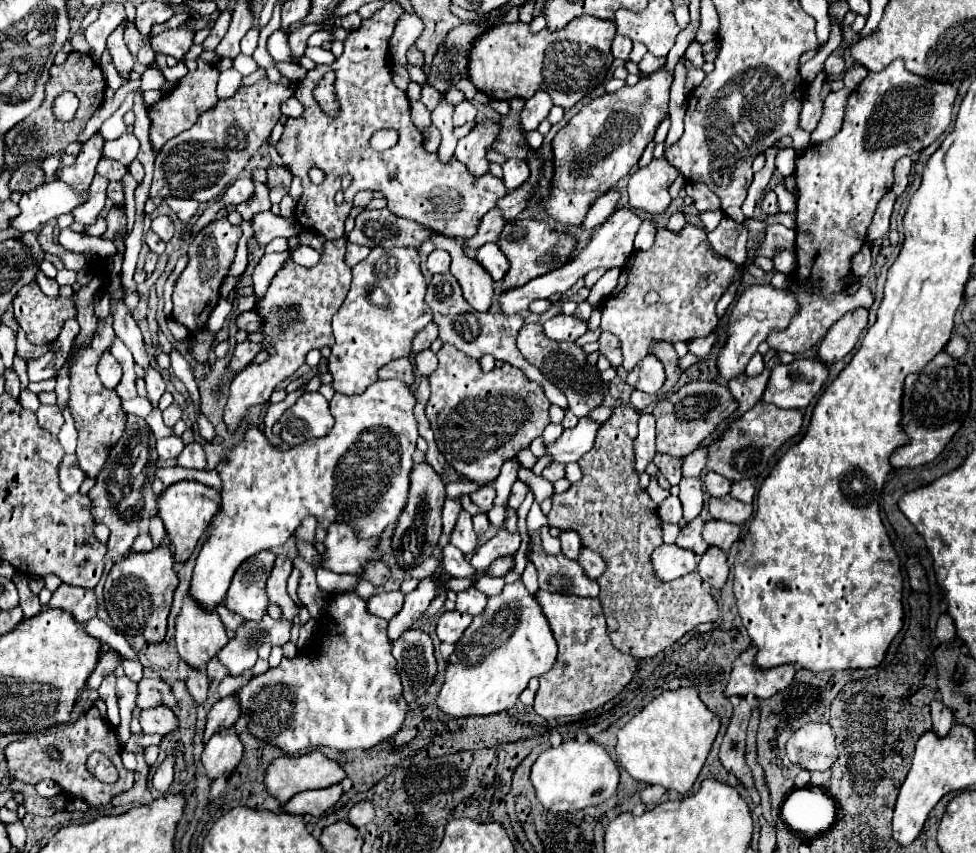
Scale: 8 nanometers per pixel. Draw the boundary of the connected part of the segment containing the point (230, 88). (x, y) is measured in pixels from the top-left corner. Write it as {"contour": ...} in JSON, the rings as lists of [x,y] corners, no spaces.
{"contour":[[[234,67],[228,69],[228,71],[222,71],[220,81],[218,81],[218,97],[220,99],[232,97],[240,87],[240,79],[242,79],[242,75]]]}

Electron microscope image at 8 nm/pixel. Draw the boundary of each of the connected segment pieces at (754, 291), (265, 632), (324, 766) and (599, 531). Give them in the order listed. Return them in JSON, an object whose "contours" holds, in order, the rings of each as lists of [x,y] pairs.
{"contours":[[[[752,285],[748,287],[736,301],[732,313],[730,313],[730,325],[728,325],[728,337],[724,347],[720,349],[718,357],[718,371],[720,379],[728,381],[732,377],[738,377],[744,373],[744,367],[748,365],[750,357],[756,353],[758,345],[766,341],[766,337],[772,331],[784,331],[792,317],[796,315],[796,297],[794,293],[786,289],[774,289],[772,285]]],[[[264,615],[262,621],[246,621],[236,631],[236,639],[218,653],[218,659],[224,667],[230,669],[230,675],[240,675],[246,669],[252,669],[256,663],[258,647],[264,643],[270,645],[284,645],[290,639],[290,623],[288,621],[274,621],[270,615]]],[[[312,751],[300,757],[282,757],[282,759],[274,759],[266,771],[266,787],[268,791],[284,805],[288,803],[296,793],[300,791],[308,791],[308,789],[324,789],[330,785],[340,783],[342,779],[346,779],[344,769],[334,761],[328,759],[326,755],[322,755],[320,751]]],[[[614,407],[614,415],[606,423],[602,423],[592,451],[588,451],[578,461],[584,473],[582,481],[574,483],[566,493],[554,495],[548,521],[552,527],[558,527],[560,531],[564,529],[576,531],[584,547],[602,553],[604,561],[608,563],[608,569],[604,571],[602,577],[598,577],[598,585],[600,585],[598,599],[602,603],[602,611],[608,623],[608,635],[612,639],[612,645],[618,651],[630,653],[636,659],[644,659],[644,657],[654,657],[666,647],[674,645],[686,633],[696,629],[696,625],[716,621],[718,605],[710,595],[710,591],[702,587],[702,579],[698,573],[674,579],[670,583],[660,583],[656,579],[656,571],[652,571],[650,555],[664,541],[662,541],[662,519],[656,515],[656,503],[650,499],[648,491],[640,487],[640,475],[636,475],[636,469],[632,467],[638,417],[640,413],[634,407]]]]}

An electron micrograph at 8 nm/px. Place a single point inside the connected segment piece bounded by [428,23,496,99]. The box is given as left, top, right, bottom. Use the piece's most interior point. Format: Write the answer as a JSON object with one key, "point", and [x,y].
{"point":[449,66]}

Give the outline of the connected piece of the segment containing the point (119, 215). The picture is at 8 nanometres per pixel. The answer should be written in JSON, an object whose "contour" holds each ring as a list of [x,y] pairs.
{"contour":[[[110,209],[110,213],[106,215],[106,221],[108,221],[108,231],[104,233],[104,239],[112,239],[116,237],[118,233],[124,237],[126,233],[126,215],[124,215],[124,209]]]}

